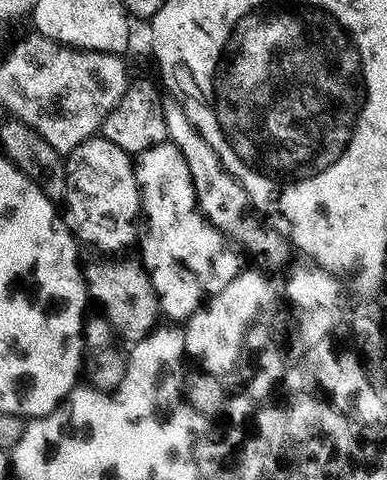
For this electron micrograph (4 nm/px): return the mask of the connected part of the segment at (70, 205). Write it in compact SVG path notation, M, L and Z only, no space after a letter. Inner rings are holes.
M96 135L66 154L65 164L67 190L61 202L61 213L80 246L92 245L103 252L100 254L119 255L134 241L136 244L135 220L140 220L141 202L132 154Z

